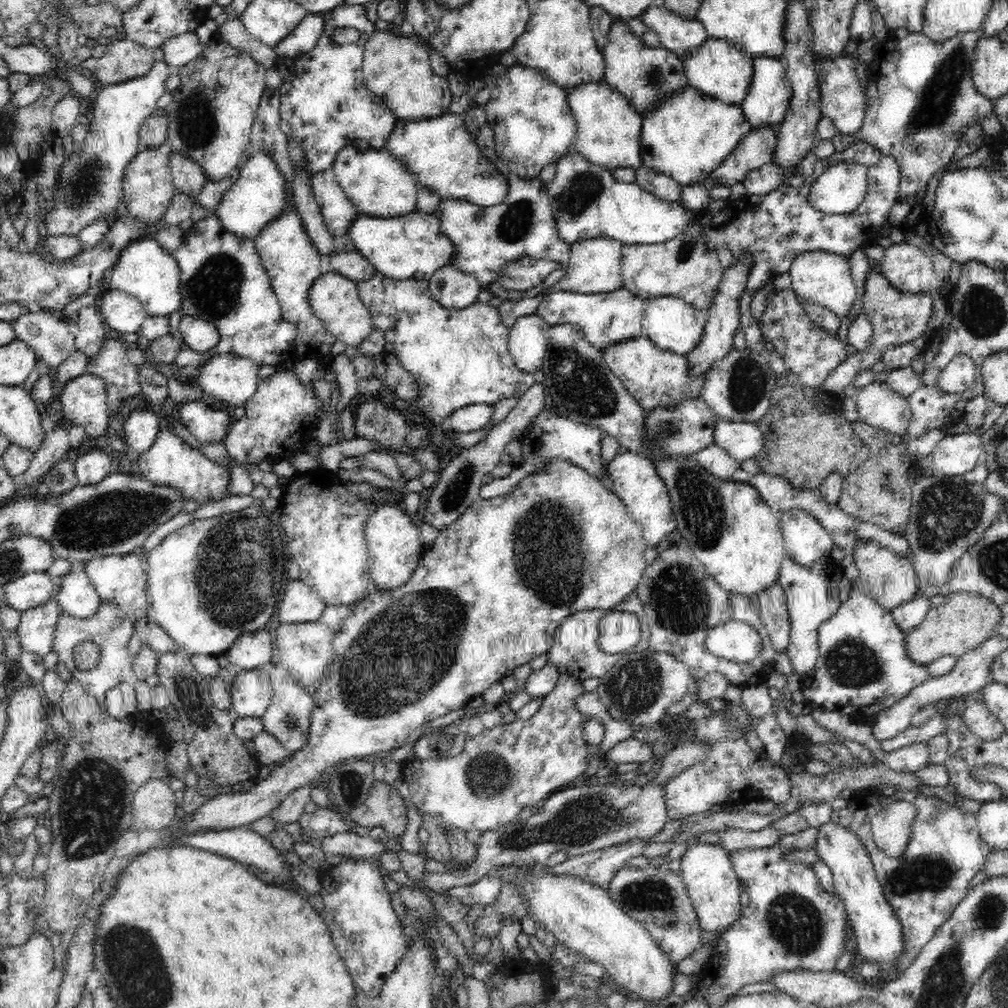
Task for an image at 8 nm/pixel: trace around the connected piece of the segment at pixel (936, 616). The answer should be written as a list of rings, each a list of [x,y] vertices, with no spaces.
[[[954,592],[936,607],[930,607],[926,618],[906,636],[906,652],[914,664],[930,664],[941,656],[962,656],[978,648],[994,631],[1002,618],[1001,608],[971,592]]]

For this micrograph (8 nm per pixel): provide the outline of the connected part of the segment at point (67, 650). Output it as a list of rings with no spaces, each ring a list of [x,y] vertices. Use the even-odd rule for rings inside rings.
[[[106,601],[100,603],[98,612],[90,618],[76,618],[62,612],[57,620],[54,644],[52,644],[51,650],[58,654],[59,662],[62,662],[72,672],[73,677],[78,679],[86,692],[96,697],[97,703],[104,711],[106,710],[106,707],[104,707],[106,693],[110,688],[124,683],[124,678],[128,678],[128,676],[132,678],[134,673],[132,668],[133,658],[128,655],[128,644],[133,635],[133,630],[133,622],[128,619],[126,613],[118,605],[106,603]],[[83,642],[92,642],[100,647],[98,664],[87,671],[79,671],[75,667],[74,656],[72,655],[76,645]]]

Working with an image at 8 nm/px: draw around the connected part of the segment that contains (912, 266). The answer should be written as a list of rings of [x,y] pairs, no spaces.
[[[892,243],[877,267],[888,282],[902,292],[925,293],[934,286],[932,257],[911,244]]]

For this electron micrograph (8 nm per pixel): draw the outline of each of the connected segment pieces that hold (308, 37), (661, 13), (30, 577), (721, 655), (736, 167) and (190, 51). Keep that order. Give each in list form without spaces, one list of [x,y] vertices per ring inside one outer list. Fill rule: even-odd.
[[[307,15],[301,24],[275,46],[275,51],[288,58],[294,58],[311,51],[324,30],[323,15]]]
[[[650,6],[640,20],[658,35],[662,47],[675,52],[682,60],[709,38],[697,20],[687,20],[662,6]]]
[[[46,571],[19,576],[2,585],[2,592],[4,605],[20,611],[36,608],[55,594],[53,582]]]
[[[728,620],[706,634],[706,648],[718,659],[750,662],[762,649],[757,629],[742,620]]]
[[[767,126],[752,128],[740,140],[738,146],[722,164],[710,172],[708,189],[712,190],[714,184],[722,183],[728,186],[743,181],[746,175],[762,164],[772,163],[778,142],[778,128]]]
[[[195,32],[173,36],[161,46],[164,62],[173,71],[177,70],[186,66],[191,60],[197,59],[202,52],[202,46]]]

